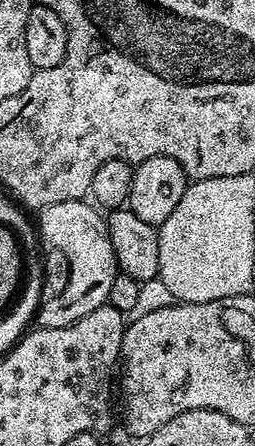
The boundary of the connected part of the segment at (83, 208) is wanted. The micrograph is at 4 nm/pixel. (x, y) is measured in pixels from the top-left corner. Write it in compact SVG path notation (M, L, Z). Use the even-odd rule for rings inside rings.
M87 200L54 203L39 210L38 217L39 236L43 240L45 237L68 260L68 282L57 297L52 297L49 301L47 298L39 306L34 321L42 329L70 327L78 323L78 319L90 315L90 311L108 304L110 286L114 284L118 272L108 223L101 210Z

